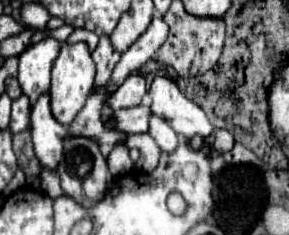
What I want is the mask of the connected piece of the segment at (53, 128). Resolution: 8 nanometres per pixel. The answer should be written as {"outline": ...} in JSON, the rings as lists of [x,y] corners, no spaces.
{"outline":[[[42,95],[30,115],[30,131],[34,141],[34,153],[44,169],[54,171],[64,151],[64,137],[68,135],[66,127],[58,123],[50,111],[50,97]]]}

